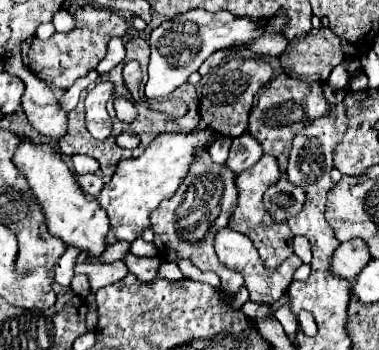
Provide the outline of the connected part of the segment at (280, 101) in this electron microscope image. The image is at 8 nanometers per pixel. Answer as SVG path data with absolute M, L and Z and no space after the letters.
M280 74L276 76L266 88L264 92L260 94L258 98L258 104L256 108L252 110L250 114L250 126L248 126L248 134L252 138L256 138L264 150L264 154L272 154L276 160L278 160L278 166L280 166L280 180L276 182L274 186L274 194L278 192L286 192L290 196L294 196L294 206L290 206L290 210L286 210L290 216L296 214L304 202L306 202L306 194L300 186L292 184L288 180L288 174L286 174L286 164L288 164L288 154L290 154L290 148L292 148L292 140L296 134L300 134L308 124L312 124L314 120L326 116L330 112L330 102L324 98L324 92L322 92L322 82L304 82L304 80L298 80L298 78L292 78L288 74Z

